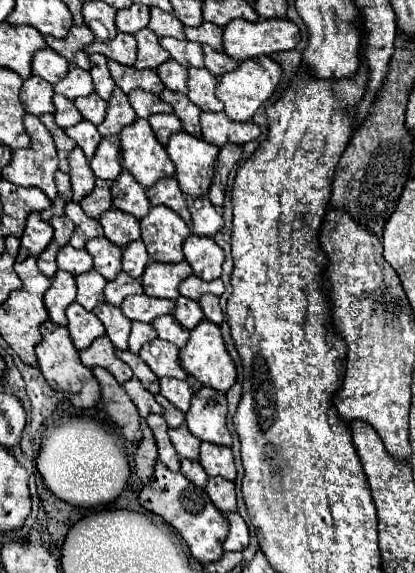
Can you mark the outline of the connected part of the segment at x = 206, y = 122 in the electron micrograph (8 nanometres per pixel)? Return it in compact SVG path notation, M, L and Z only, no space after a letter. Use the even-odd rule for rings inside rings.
M201 113L199 117L201 121L201 131L203 131L203 139L207 143L213 143L217 147L223 147L225 143L249 143L253 139L259 137L259 127L251 121L247 123L233 123L231 119L227 119L223 113Z

